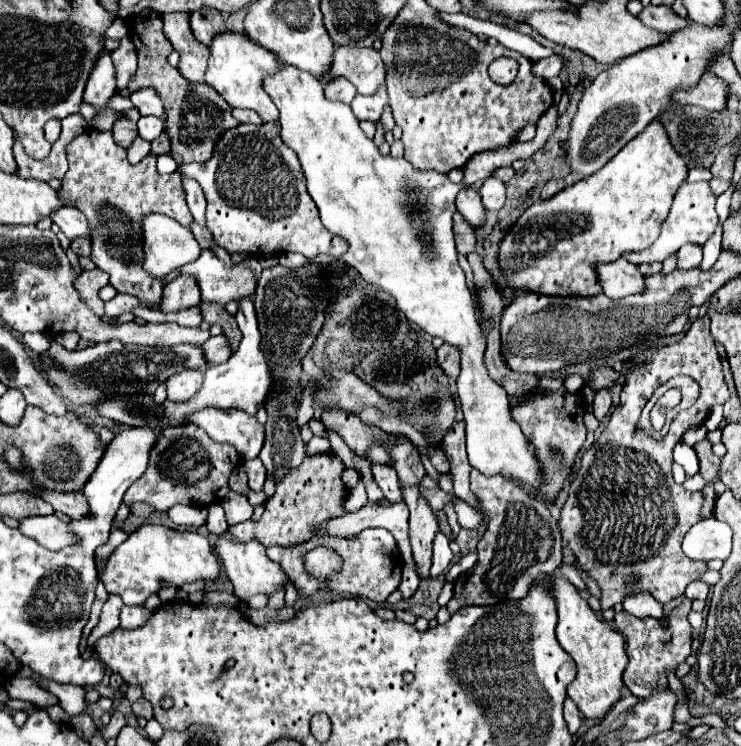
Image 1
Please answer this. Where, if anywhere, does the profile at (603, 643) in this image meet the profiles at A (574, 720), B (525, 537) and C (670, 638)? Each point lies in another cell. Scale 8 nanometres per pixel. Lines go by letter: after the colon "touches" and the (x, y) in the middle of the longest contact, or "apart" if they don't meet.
A: touches (576, 707)
B: touches (544, 574)
C: touches (626, 654)

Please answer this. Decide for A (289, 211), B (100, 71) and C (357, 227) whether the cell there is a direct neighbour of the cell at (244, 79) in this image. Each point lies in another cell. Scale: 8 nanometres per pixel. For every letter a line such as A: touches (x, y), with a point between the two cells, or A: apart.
A: touches (269, 121)
B: apart
C: touches (268, 93)

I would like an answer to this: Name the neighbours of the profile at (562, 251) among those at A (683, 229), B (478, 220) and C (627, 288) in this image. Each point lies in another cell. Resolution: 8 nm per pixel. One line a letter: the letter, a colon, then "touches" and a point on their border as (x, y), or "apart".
A: touches (661, 225)
B: apart
C: touches (596, 272)

